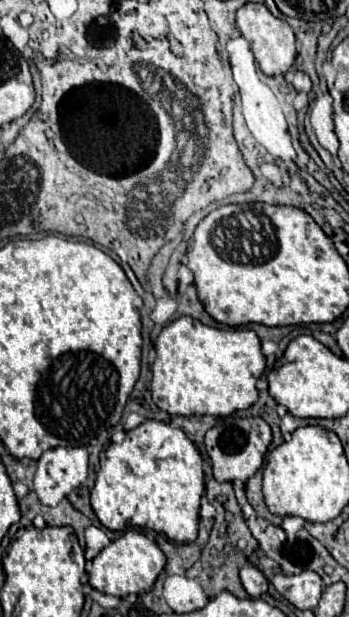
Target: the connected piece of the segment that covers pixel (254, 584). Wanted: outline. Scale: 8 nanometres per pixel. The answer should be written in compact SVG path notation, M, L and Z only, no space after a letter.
M246 563L240 569L240 579L250 597L262 597L268 591L268 579L264 577L264 573L260 569L256 569L250 563Z

